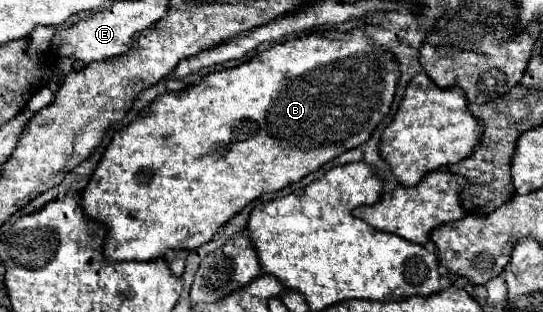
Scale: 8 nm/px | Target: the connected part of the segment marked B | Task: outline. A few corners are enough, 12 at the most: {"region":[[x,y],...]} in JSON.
{"region":[[309,32],[167,92],[81,206],[191,252],[367,142],[397,60]]}

